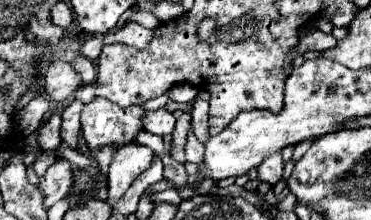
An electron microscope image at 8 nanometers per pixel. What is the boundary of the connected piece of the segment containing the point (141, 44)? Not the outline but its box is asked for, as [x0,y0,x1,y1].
[104,22,153,49]

